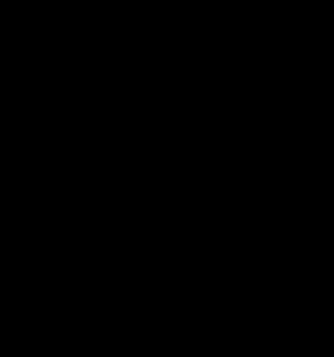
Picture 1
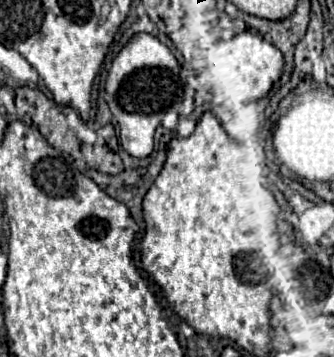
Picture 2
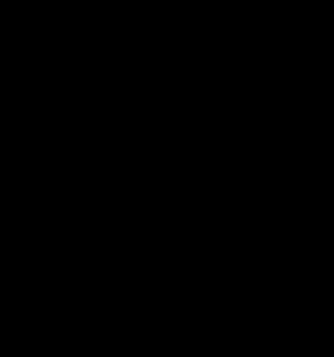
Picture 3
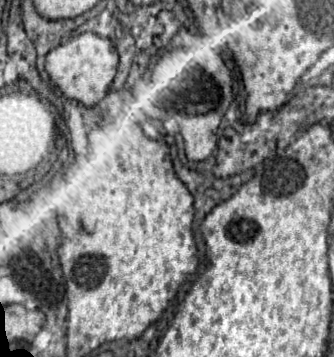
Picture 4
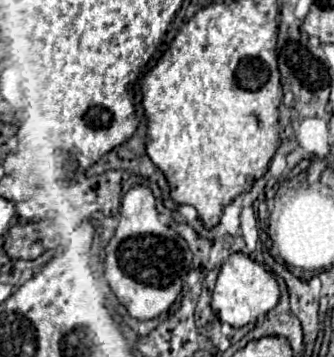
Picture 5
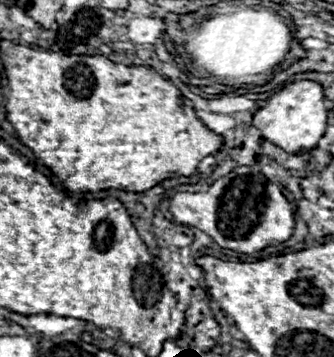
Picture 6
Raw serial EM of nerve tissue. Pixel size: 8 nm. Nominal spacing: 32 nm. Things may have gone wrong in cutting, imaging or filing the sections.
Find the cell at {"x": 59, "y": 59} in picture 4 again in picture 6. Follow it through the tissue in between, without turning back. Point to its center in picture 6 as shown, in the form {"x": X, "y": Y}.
{"x": 292, "y": 115}

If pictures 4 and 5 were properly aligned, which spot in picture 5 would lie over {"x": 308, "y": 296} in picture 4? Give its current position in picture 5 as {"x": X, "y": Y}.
{"x": 32, "y": 47}

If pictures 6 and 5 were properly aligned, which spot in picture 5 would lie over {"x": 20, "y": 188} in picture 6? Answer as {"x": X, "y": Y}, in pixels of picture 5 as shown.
{"x": 140, "y": 29}

